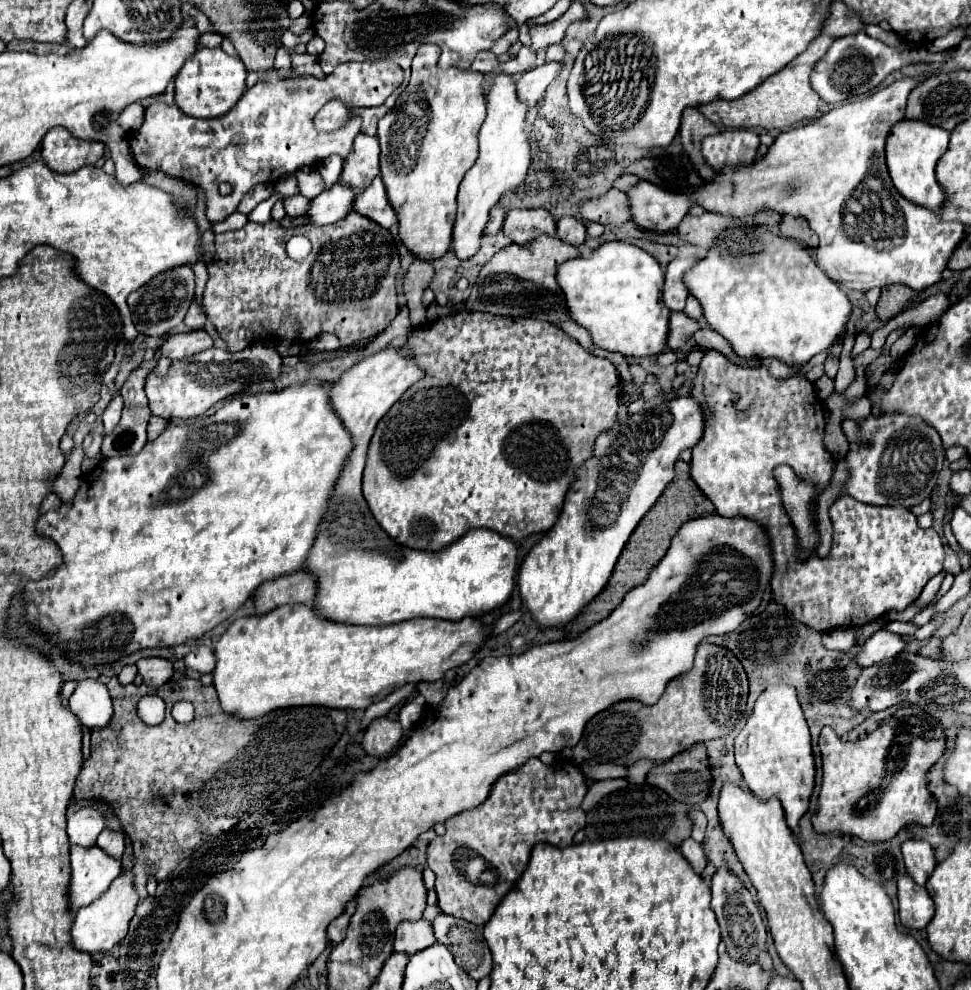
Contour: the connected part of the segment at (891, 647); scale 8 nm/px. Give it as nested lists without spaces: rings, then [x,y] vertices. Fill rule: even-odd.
[[[878,631],[860,649],[858,663],[860,663],[860,667],[870,667],[870,665],[876,665],[884,659],[896,657],[898,653],[904,651],[906,643],[908,641],[904,641],[902,635],[896,635],[896,633],[890,633],[890,631]]]

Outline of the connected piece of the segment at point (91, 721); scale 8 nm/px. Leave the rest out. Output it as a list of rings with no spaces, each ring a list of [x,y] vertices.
[[[84,679],[78,683],[76,691],[70,695],[68,705],[80,723],[88,729],[106,727],[114,715],[112,699],[108,689],[98,679]]]

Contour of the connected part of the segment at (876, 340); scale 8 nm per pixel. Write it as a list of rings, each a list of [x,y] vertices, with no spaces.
[[[938,293],[938,295],[932,295],[926,301],[918,303],[916,307],[906,309],[904,313],[896,315],[894,319],[886,321],[882,327],[872,331],[872,349],[876,349],[876,351],[882,349],[886,335],[898,327],[910,327],[910,325],[924,327],[928,323],[934,323],[948,307],[950,307],[950,297],[944,293]]]

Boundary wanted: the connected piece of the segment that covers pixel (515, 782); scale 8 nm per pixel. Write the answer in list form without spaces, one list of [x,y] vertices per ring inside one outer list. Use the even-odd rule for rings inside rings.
[[[532,757],[516,771],[508,771],[502,777],[498,777],[484,803],[446,819],[444,821],[446,833],[438,835],[428,845],[428,867],[436,873],[434,889],[438,893],[438,905],[442,913],[456,915],[474,925],[486,925],[494,909],[498,907],[498,903],[508,895],[508,891],[514,887],[518,877],[524,873],[534,845],[538,843],[548,843],[554,847],[572,845],[572,837],[586,823],[586,813],[582,809],[584,795],[586,795],[586,777],[582,775],[580,767],[568,761],[544,765],[538,757]],[[474,859],[484,861],[482,863],[484,867],[478,873],[472,871]]]

